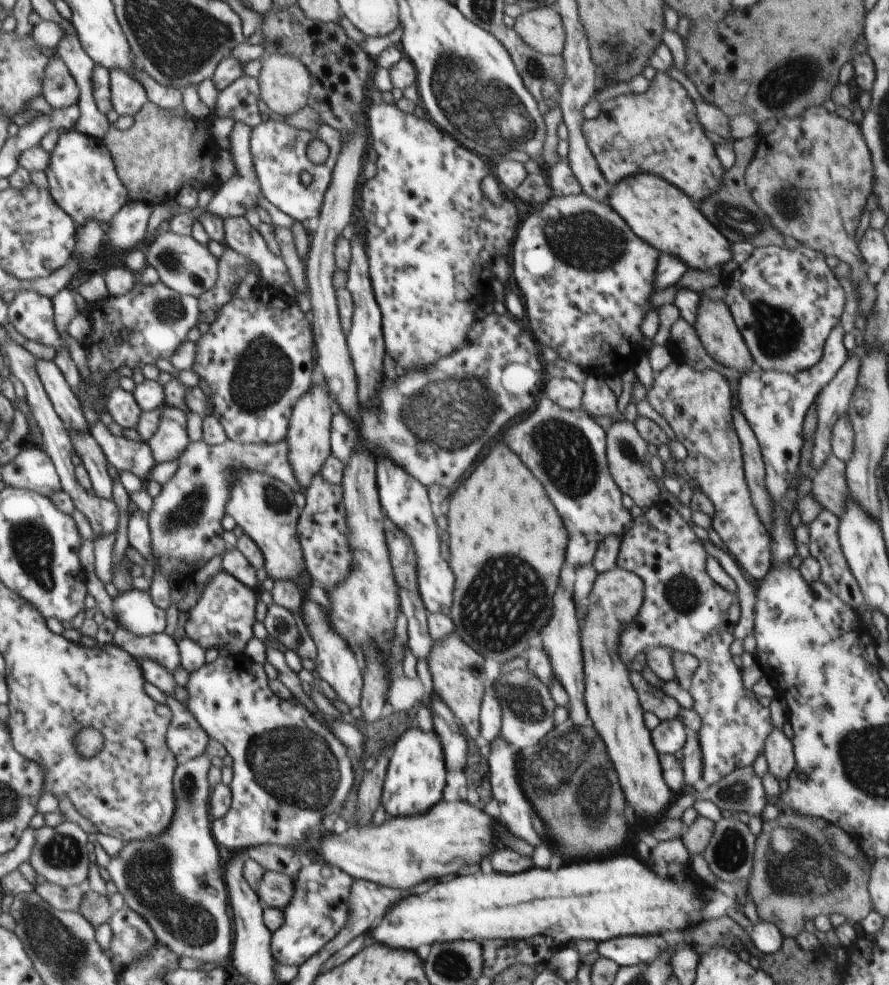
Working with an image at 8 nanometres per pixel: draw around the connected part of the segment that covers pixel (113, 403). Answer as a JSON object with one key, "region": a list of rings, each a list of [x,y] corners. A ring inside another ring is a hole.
{"region":[[[122,387],[115,388],[109,394],[107,400],[107,412],[110,413],[114,422],[122,428],[137,428],[140,415],[143,411],[136,402],[134,395]]]}

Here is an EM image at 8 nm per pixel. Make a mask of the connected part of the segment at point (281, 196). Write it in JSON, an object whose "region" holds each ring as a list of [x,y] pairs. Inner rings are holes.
{"region":[[[273,119],[255,126],[251,129],[251,155],[263,196],[296,221],[313,225],[321,215],[323,196],[329,187],[331,174],[341,151],[341,139],[338,129],[324,122],[316,132],[292,128],[286,121]],[[314,138],[322,140],[332,150],[330,166],[316,166],[308,160],[306,148]],[[302,173],[310,173],[313,176],[313,181],[309,185],[304,184],[301,179]]]}

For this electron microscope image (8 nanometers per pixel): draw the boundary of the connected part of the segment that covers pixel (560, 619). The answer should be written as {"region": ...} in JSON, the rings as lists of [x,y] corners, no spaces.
{"region":[[[558,586],[556,594],[554,594],[554,612],[552,612],[552,618],[550,618],[548,624],[544,625],[544,628],[541,628],[538,643],[549,658],[555,678],[562,684],[570,698],[568,704],[569,719],[576,726],[589,722],[586,705],[584,704],[585,672],[581,649],[581,628],[582,620],[578,616],[578,608],[573,597],[573,592],[566,590],[564,586]]]}

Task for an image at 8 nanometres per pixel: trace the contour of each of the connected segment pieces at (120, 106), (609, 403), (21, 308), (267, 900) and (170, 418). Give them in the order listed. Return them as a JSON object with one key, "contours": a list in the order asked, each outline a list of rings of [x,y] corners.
{"contours":[[[[121,68],[109,70],[113,109],[120,115],[134,116],[149,101],[145,88]]],[[[588,374],[583,387],[583,405],[591,416],[613,416],[622,420],[622,414],[616,407],[617,397],[606,385],[606,380]]],[[[19,291],[8,308],[8,322],[27,340],[35,340],[46,346],[60,346],[61,336],[54,325],[50,297],[32,291]]],[[[266,871],[258,881],[257,895],[264,907],[274,907],[280,910],[293,897],[294,878],[287,874]]],[[[163,408],[163,417],[158,430],[147,440],[155,464],[178,460],[190,444],[186,433],[185,412],[176,408]]]]}

